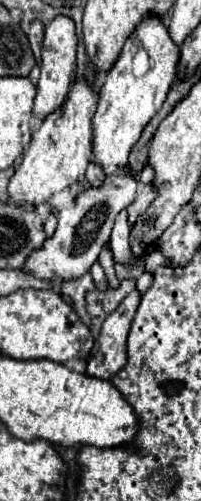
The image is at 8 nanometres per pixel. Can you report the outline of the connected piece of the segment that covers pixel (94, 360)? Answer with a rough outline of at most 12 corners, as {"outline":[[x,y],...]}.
{"outline":[[129,293],[105,319],[87,375],[111,379],[127,363],[139,307]]}

